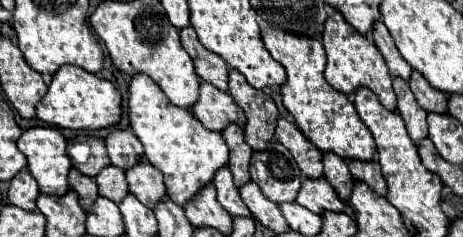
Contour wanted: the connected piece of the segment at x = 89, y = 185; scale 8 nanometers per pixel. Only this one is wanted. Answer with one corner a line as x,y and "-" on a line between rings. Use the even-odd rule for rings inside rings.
73,167
73,169
69,171
69,187
71,187
73,191
77,191
77,195
79,195
79,205
83,207
83,211
89,211
91,205
93,205
93,201
95,201
95,197
99,195
99,193
97,193
97,183
95,183
95,179
89,177
89,175
79,173
79,171

